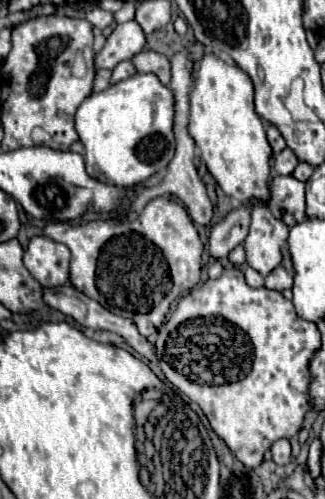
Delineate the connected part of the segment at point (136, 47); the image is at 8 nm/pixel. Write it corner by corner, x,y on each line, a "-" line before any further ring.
135,20
117,24
117,28
107,38
107,44
95,56
95,68
113,70
119,62
139,54
143,46
145,46
145,34

